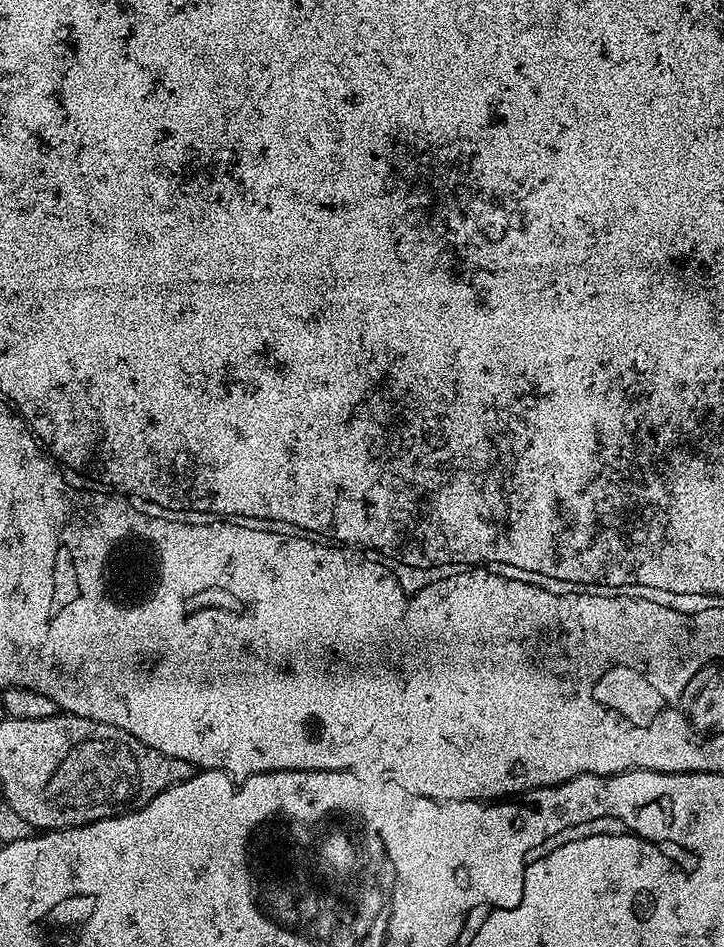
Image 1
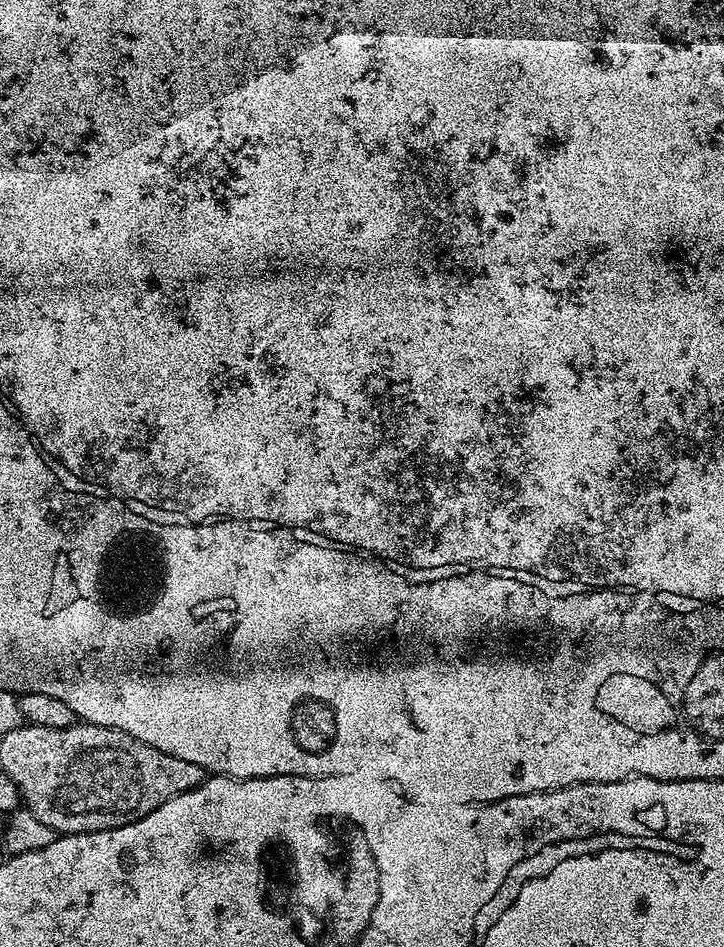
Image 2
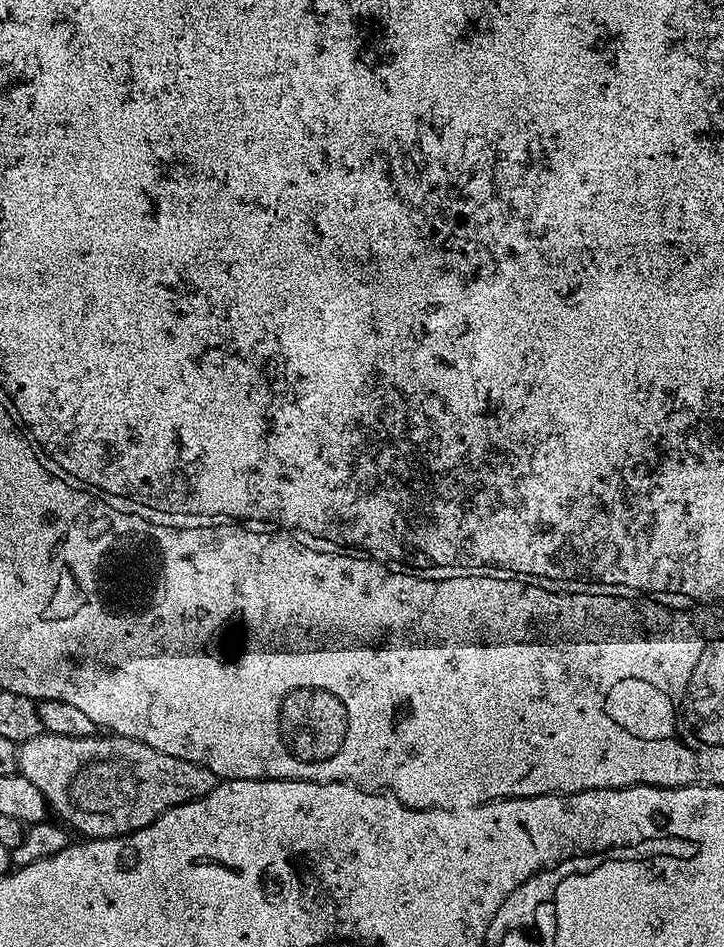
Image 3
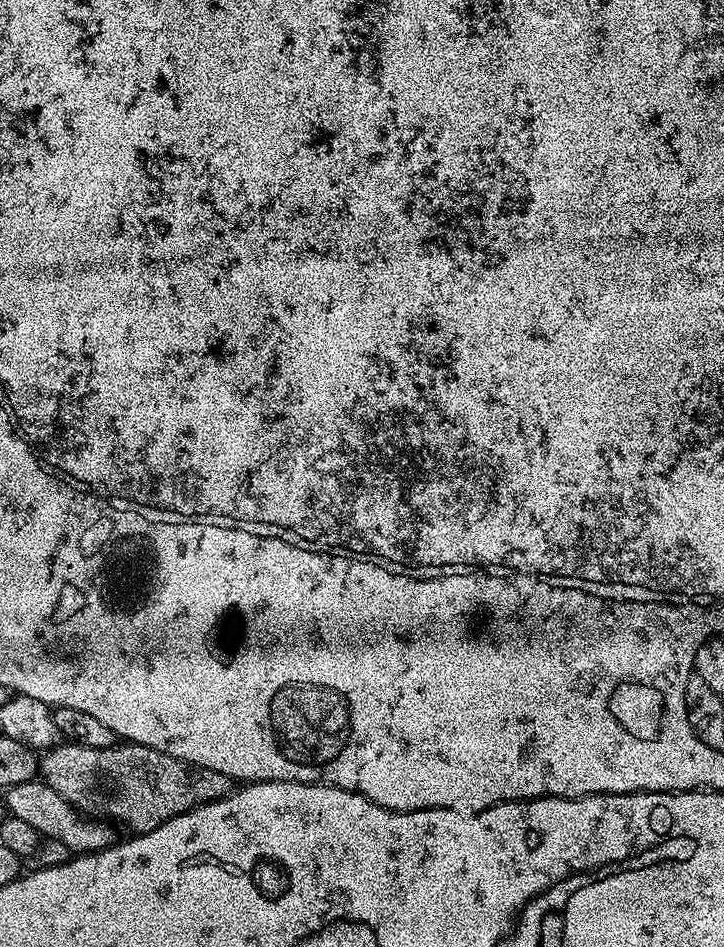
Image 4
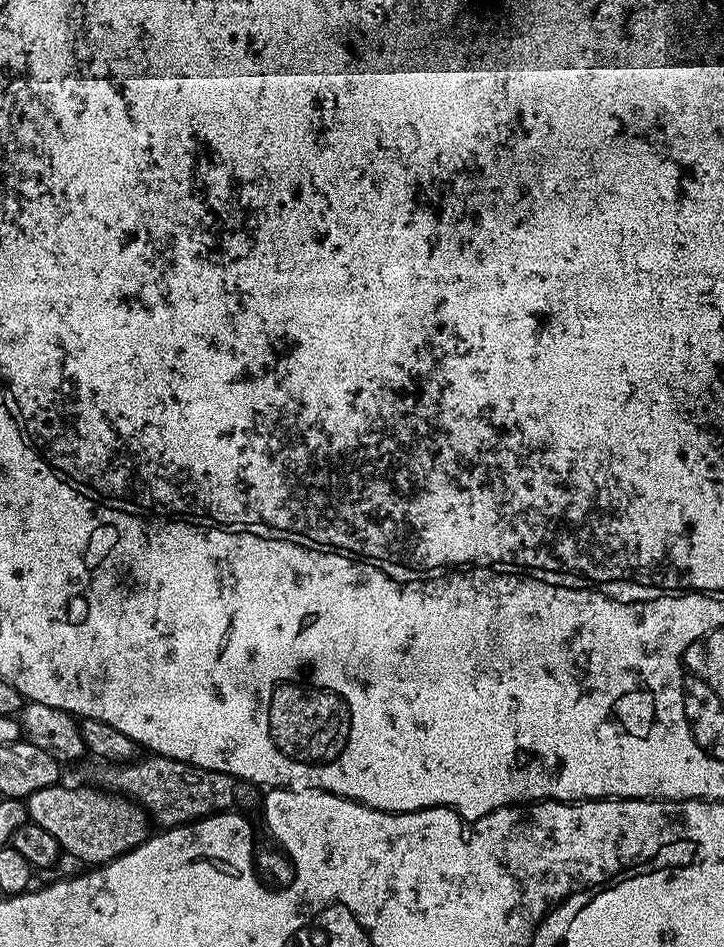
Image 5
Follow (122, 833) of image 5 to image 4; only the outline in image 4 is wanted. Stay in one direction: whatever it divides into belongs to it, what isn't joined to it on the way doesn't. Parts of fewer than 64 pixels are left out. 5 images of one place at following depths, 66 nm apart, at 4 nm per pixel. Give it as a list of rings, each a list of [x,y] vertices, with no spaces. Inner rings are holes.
[[[37,778],[30,782],[22,782],[18,786],[7,789],[8,812],[14,818],[22,818],[22,822],[34,826],[41,837],[57,840],[64,848],[69,848],[69,853],[83,854],[86,852],[101,852],[114,843],[112,836],[113,825],[100,818],[89,818],[76,811],[76,807],[62,794],[58,794],[43,779]]]

